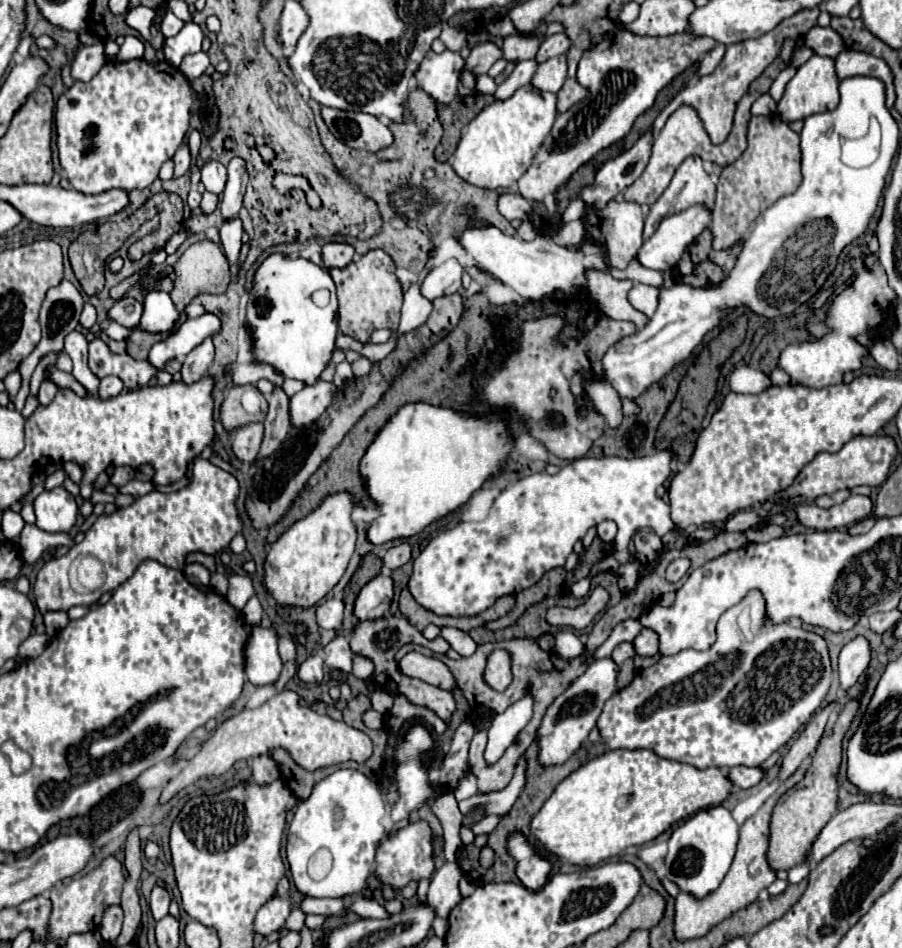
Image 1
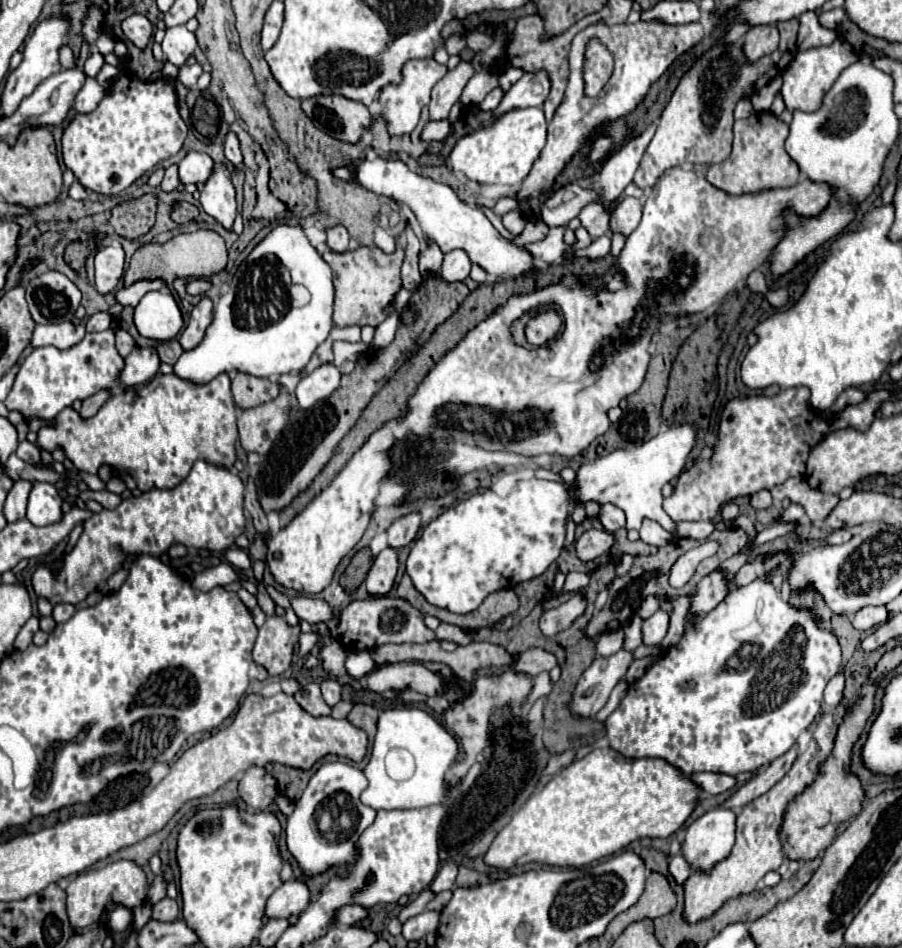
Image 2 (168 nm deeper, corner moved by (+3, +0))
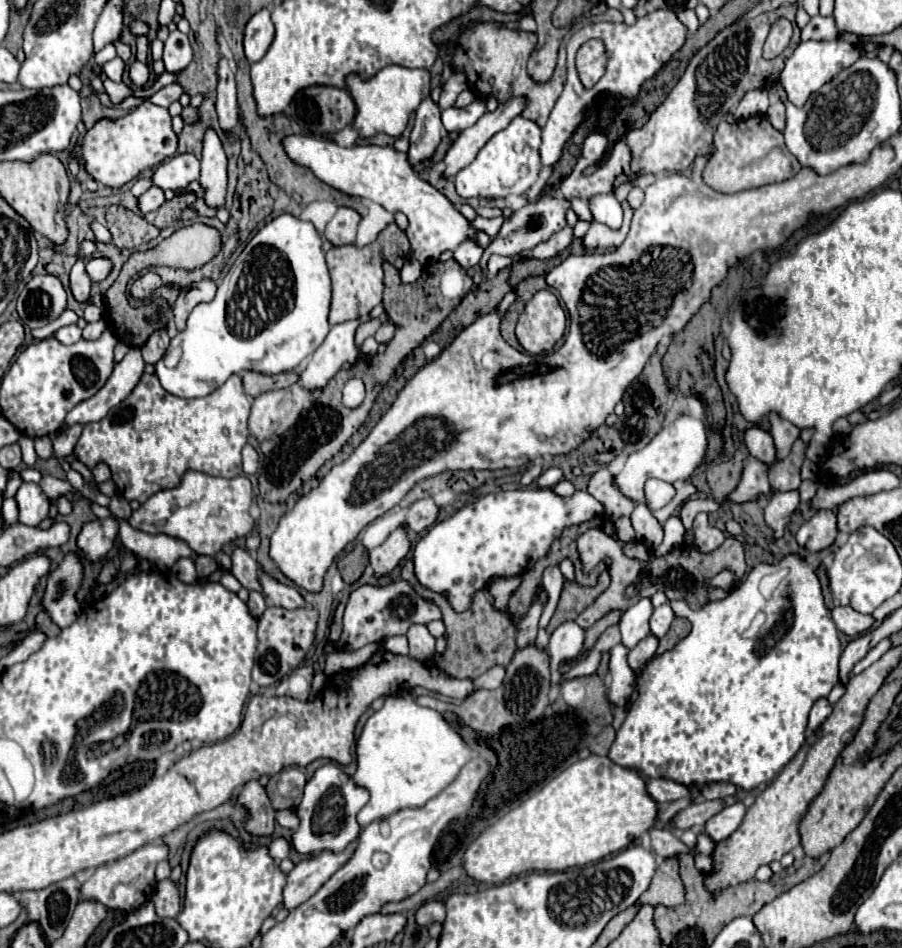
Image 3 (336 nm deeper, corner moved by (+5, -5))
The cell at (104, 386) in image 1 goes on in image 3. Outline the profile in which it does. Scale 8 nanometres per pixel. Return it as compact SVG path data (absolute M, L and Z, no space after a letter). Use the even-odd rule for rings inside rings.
M73 425L73 427L69 427L65 433L61 433L61 435L57 435L57 437L53 439L55 459L61 461L61 459L65 459L65 457L69 457L69 455L73 453L73 447L75 447L79 435L81 435L81 429L83 429L83 425Z

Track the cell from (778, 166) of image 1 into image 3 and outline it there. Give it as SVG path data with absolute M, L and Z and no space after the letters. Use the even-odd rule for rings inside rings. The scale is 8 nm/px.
M755 115L751 119L735 123L723 121L715 131L713 141L715 153L705 167L703 179L709 187L721 193L739 193L745 189L779 183L795 177L801 169L801 163L787 151L783 133L773 129L765 115Z

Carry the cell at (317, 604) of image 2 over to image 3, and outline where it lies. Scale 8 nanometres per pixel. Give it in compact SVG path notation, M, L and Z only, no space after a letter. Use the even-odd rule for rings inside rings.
M261 569L259 573L259 583L263 587L265 597L269 599L269 603L285 607L285 609L297 609L297 607L305 607L305 599L299 595L299 591L295 587L283 585L277 579L273 579L269 573L265 573Z

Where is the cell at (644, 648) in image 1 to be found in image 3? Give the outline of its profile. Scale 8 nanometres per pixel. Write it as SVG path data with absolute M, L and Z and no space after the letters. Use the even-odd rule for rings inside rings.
M663 603L663 605L657 607L657 609L653 611L653 615L651 615L651 633L653 633L655 637L663 637L663 635L669 631L669 627L671 627L671 623L673 623L675 617L677 617L677 615L673 613L671 605L669 605L669 603Z

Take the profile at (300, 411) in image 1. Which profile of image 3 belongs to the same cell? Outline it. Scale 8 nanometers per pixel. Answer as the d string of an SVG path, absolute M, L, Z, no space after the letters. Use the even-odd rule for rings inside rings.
M347 321L331 327L329 335L311 355L307 367L301 373L301 385L307 391L325 387L345 361L357 359L359 349L355 347L355 329L357 321Z

